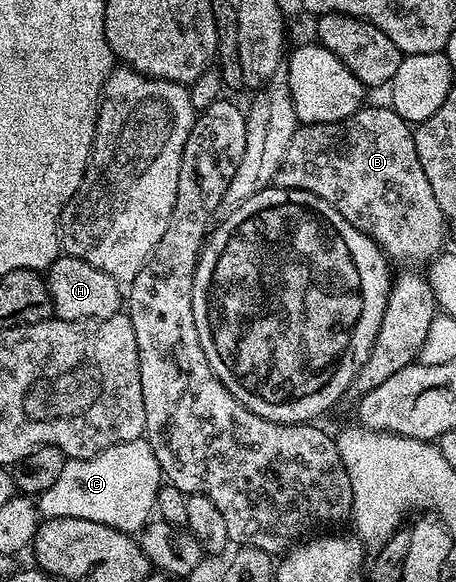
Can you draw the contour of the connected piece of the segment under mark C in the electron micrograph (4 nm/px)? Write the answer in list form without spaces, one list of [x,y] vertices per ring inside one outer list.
[[[144,437],[118,443],[90,459],[65,460],[62,475],[45,493],[39,494],[39,512],[45,518],[73,517],[90,519],[129,535],[139,534],[157,508],[162,486],[160,464]]]

